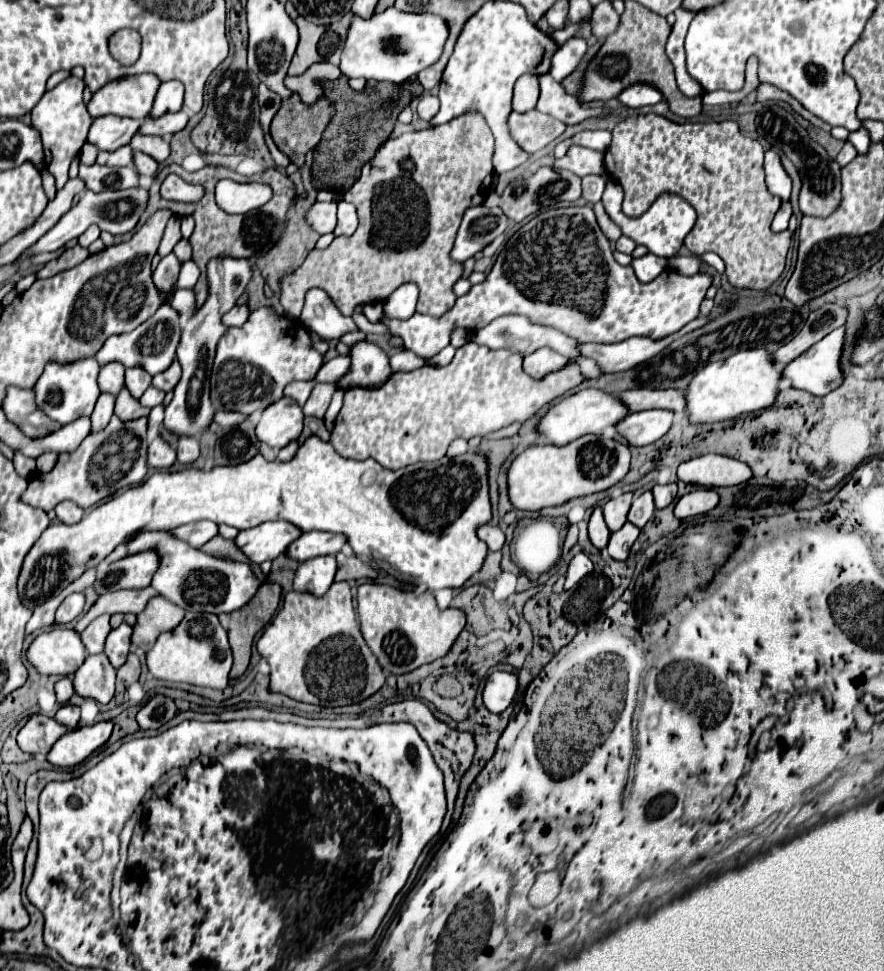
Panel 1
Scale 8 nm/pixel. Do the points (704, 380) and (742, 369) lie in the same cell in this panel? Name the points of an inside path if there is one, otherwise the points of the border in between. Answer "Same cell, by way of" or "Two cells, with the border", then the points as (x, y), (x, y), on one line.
Same cell, by way of (722, 377)

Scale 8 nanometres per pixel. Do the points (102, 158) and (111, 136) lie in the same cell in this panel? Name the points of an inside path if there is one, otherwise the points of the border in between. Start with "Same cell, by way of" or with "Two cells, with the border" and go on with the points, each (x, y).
Two cells, with the border (99, 151), (105, 150), (108, 152), (113, 152), (114, 150), (120, 148), (120, 146), (129, 145)

